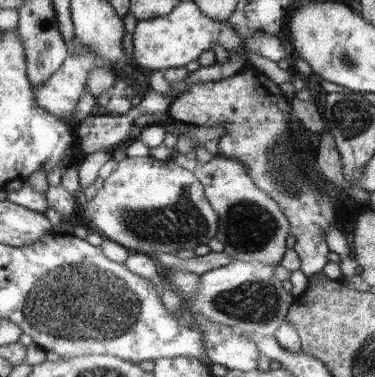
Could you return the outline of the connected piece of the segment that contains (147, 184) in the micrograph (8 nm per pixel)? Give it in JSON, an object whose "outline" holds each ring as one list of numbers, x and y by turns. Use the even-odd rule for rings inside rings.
{"outline":[[128,157,123,160,119,160,117,169,113,171,109,177,104,180,103,188,98,190,97,195,93,200,89,200,87,205,84,206,83,216,91,222,91,225,96,229,104,239,113,240,117,244,121,244,127,248,130,252,136,251,156,258,158,254,162,252,175,254,177,250,194,250,201,244,206,244,212,239,216,238,218,231,218,216,215,209,211,206,211,203,206,199,204,194,204,187,199,179,194,175,194,171,183,168,180,164,177,164,173,158,168,158,166,161,160,161,154,157]]}

